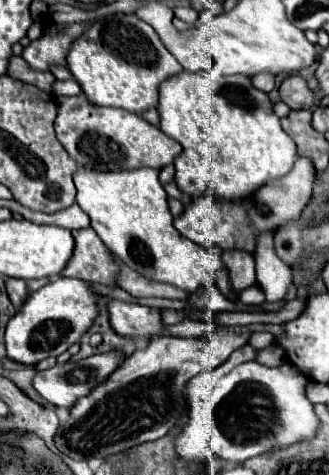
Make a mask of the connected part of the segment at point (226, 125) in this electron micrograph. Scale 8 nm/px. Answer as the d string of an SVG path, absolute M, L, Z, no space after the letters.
M181 72L165 80L159 90L159 128L183 146L175 162L175 182L183 194L201 198L211 192L223 202L237 202L293 168L297 146L281 128L269 96L257 90L249 76Z

